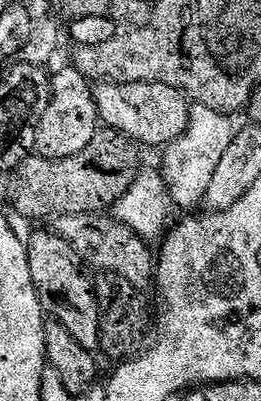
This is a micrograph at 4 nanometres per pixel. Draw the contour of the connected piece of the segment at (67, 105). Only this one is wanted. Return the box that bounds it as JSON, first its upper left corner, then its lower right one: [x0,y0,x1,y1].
[36,66,99,160]

